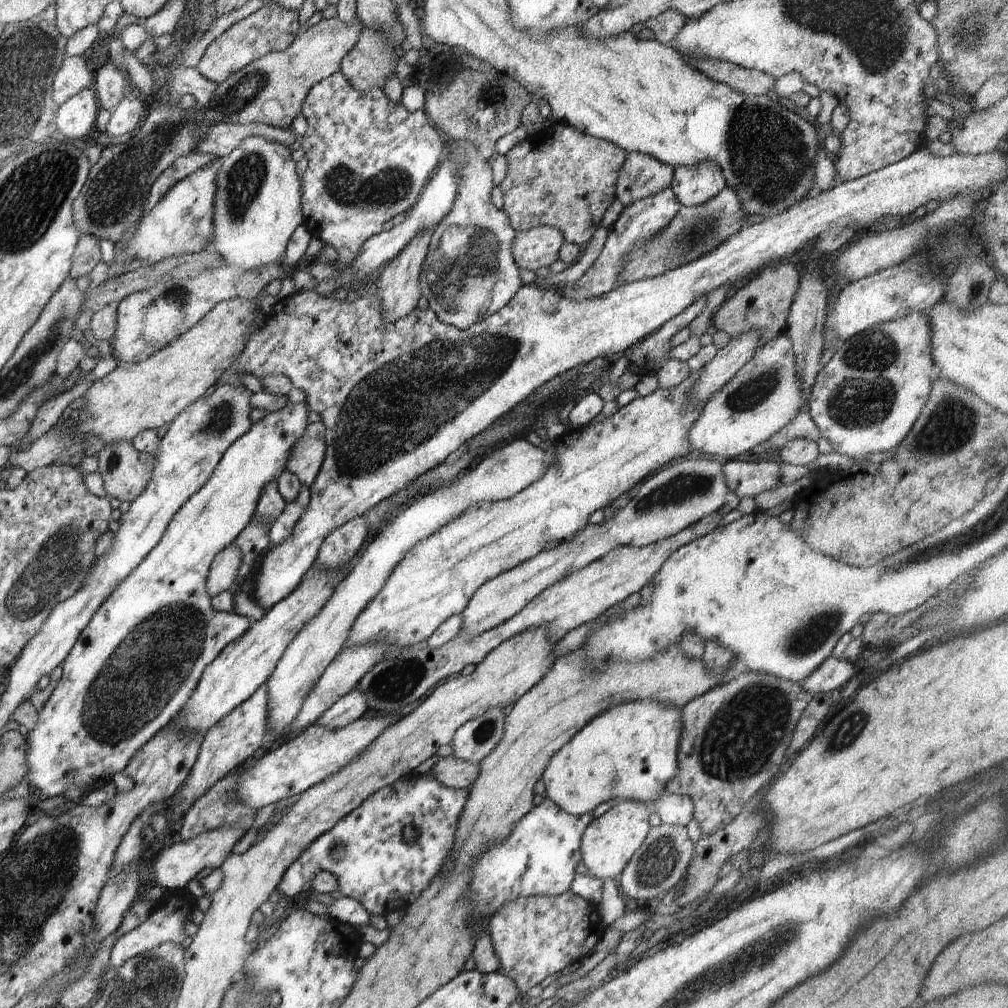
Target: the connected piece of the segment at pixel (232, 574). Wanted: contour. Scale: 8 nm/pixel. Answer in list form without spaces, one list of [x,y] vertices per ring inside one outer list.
[[[232,544],[222,549],[214,558],[206,579],[207,593],[216,596],[218,593],[233,590],[239,580],[238,567],[242,553]]]

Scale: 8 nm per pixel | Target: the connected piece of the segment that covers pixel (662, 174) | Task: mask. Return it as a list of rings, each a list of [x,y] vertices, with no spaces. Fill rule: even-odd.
[[[627,153],[617,176],[616,198],[623,206],[671,186],[674,168],[644,153]]]

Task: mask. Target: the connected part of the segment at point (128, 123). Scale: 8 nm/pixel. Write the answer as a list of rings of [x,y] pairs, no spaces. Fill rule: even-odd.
[[[136,89],[130,91],[111,111],[107,124],[108,134],[124,136],[136,129],[144,114],[144,104],[138,94]]]

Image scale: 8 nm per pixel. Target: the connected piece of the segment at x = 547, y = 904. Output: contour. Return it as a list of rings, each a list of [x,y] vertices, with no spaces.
[[[570,891],[553,897],[540,895],[510,901],[491,916],[488,924],[488,934],[490,934],[493,949],[500,959],[503,972],[514,980],[521,995],[533,986],[538,986],[548,976],[556,972],[560,972],[561,975],[568,964],[582,961],[602,938],[604,929],[599,905],[588,902]]]

